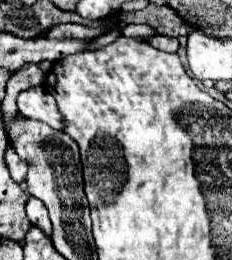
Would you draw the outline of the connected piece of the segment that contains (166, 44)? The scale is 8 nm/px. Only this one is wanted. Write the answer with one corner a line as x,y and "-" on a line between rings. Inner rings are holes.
161,34
151,36
147,42
149,42
151,46
155,46
155,48
163,50
163,52
177,52
177,48
179,48
177,38
167,38
167,36
161,36

